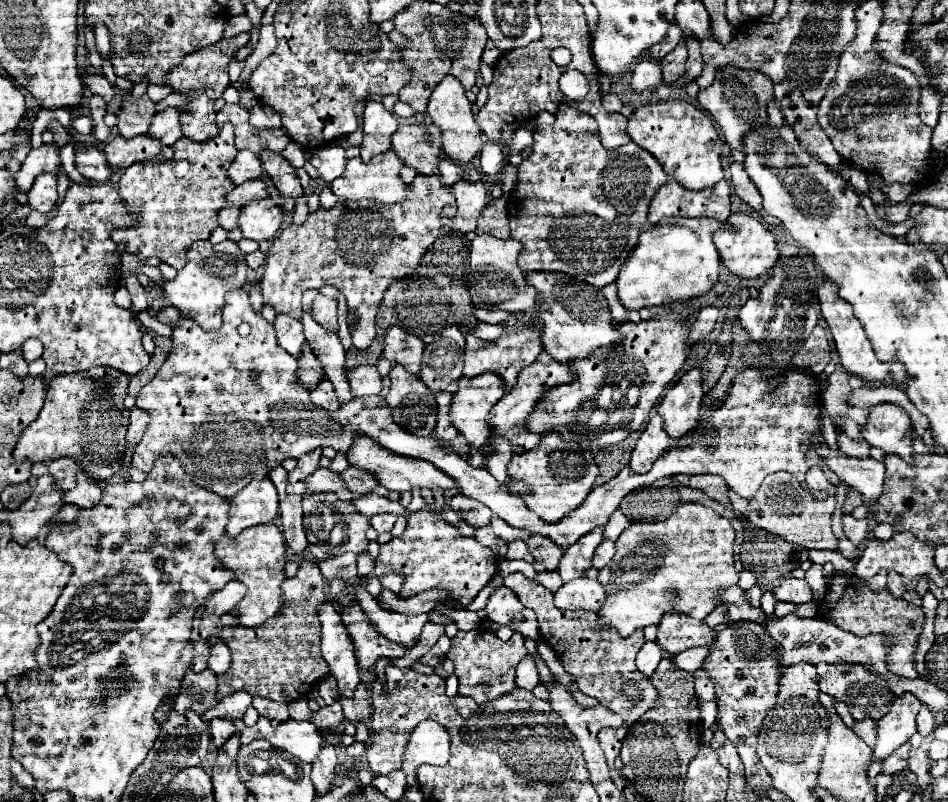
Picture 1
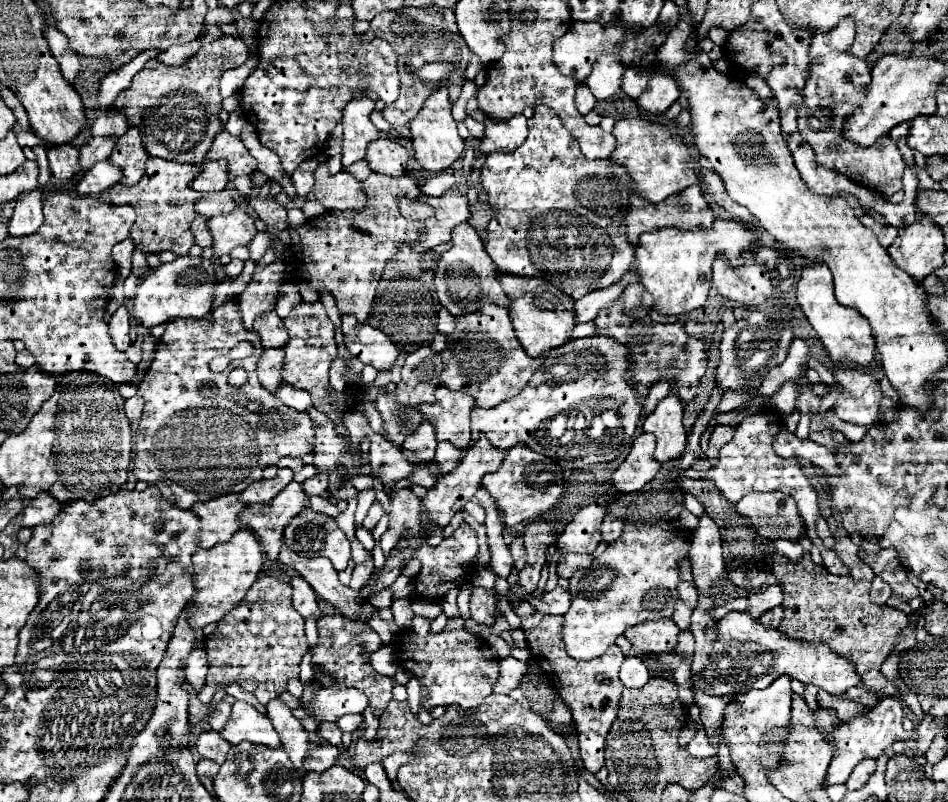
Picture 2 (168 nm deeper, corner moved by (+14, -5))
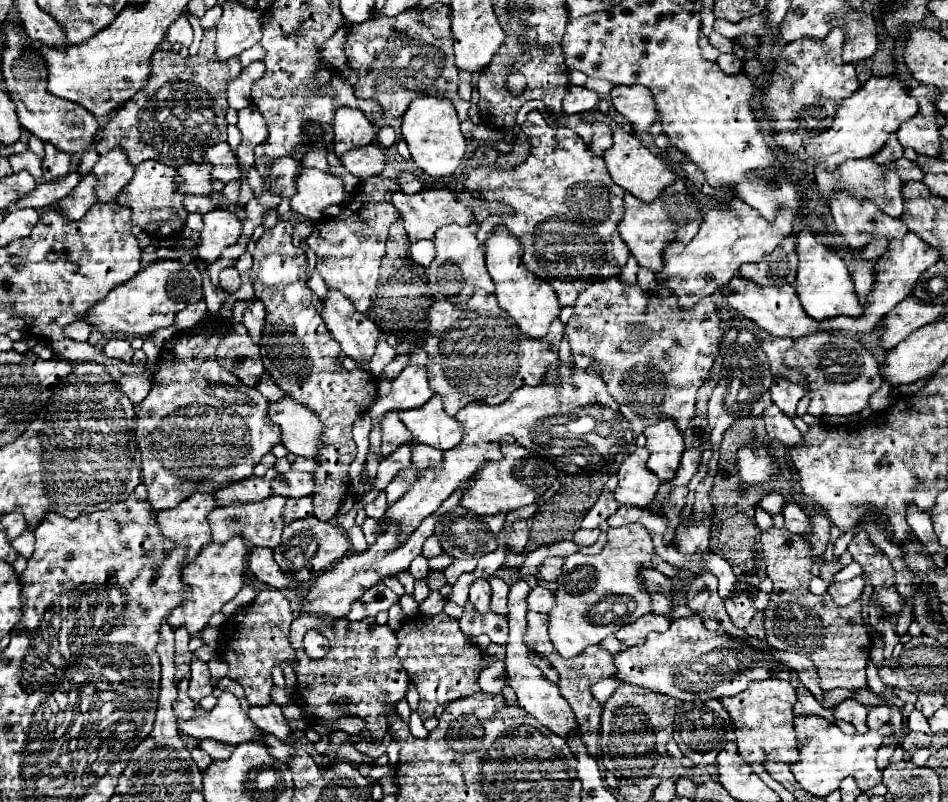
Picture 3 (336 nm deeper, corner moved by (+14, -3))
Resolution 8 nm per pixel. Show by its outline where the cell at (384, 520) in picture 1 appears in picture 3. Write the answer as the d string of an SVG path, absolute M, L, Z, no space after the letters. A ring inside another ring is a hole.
M379 492L379 496L377 496L371 504L367 504L367 506L365 506L365 512L367 512L367 516L369 516L369 518L375 518L375 520L383 518L383 516L385 516L385 512L387 512L385 492Z

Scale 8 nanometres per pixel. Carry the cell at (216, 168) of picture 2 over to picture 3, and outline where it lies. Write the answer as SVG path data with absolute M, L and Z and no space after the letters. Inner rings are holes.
M187 162L185 166L177 168L181 182L179 188L181 194L195 194L195 196L209 196L213 192L211 188L211 166L207 162L195 164Z

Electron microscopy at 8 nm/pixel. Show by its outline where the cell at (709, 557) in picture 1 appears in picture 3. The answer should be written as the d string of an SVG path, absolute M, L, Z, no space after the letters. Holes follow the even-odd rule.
M625 524L619 528L607 530L607 544L603 550L595 556L585 554L571 554L563 560L563 572L557 578L557 590L555 590L555 606L549 610L549 638L555 646L555 650L563 658L573 658L583 652L585 646L599 644L609 634L615 634L621 626L633 624L637 618L651 612L651 598L641 590L639 582L639 568L651 568L651 558L655 556L651 536L641 524Z

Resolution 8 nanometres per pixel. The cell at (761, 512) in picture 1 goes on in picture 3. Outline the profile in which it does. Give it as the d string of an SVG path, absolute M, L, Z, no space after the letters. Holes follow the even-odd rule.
M771 492L771 494L767 494L767 496L763 496L761 498L761 506L769 512L769 514L779 514L781 512L781 506L783 506L783 502L785 502L785 498L781 496L781 494L777 494L777 492Z

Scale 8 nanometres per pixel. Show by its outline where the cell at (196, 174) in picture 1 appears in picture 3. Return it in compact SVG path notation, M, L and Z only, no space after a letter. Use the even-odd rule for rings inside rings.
M145 160L139 166L135 166L135 174L131 182L121 190L117 196L117 202L125 208L131 208L131 222L141 226L151 238L165 240L171 234L181 232L187 220L187 210L183 208L183 194L175 192L177 190L177 170L171 166L165 166L155 160Z

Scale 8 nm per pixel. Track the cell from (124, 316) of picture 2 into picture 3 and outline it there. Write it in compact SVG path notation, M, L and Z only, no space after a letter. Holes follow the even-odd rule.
M113 338L107 342L105 346L105 356L109 358L117 358L121 362L131 362L133 360L133 348L127 340L121 340L121 338Z

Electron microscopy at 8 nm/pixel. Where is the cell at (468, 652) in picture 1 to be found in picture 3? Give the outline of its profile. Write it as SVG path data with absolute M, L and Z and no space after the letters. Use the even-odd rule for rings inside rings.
M445 612L429 620L427 616L417 614L403 622L403 626L397 630L397 640L397 656L401 658L403 666L409 670L409 676L417 686L421 698L417 712L423 720L431 718L437 706L479 692L477 674L483 668L481 650L467 642L467 636L459 630L459 620L447 616Z

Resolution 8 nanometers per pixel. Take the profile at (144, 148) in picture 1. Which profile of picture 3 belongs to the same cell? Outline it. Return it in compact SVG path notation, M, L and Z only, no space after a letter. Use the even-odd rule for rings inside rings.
M87 174L85 178L81 178L81 182L73 188L73 192L67 198L57 202L57 208L65 214L69 222L81 220L85 212L95 204L95 186L97 178L93 174Z

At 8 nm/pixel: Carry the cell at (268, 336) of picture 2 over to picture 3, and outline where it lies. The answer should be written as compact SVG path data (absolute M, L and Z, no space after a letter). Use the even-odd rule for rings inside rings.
M255 300L255 302L243 312L241 324L247 328L251 340L253 340L255 344L259 344L259 340L261 340L261 330L263 330L263 324L265 324L265 306L263 306L259 300Z

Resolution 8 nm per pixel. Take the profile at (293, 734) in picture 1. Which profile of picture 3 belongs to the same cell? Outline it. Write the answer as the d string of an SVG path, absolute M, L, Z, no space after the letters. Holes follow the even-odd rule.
M223 692L217 698L215 708L209 712L201 712L189 720L177 718L177 730L197 740L213 738L219 742L229 742L233 746L255 740L261 734L231 692Z

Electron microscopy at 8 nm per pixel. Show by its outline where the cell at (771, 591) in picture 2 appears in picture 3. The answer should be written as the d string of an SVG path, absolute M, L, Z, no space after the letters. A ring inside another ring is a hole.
M747 592L747 594L741 594L737 598L731 598L731 600L725 600L725 608L727 608L727 614L731 616L733 624L737 628L745 628L751 620L751 616L759 610L763 610L769 602L769 594L765 592Z

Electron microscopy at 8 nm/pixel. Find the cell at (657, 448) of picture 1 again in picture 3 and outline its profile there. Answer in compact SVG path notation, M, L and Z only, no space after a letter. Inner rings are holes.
M635 448L619 466L619 484L615 488L615 500L625 506L647 508L657 494L659 478L647 470L647 448Z

